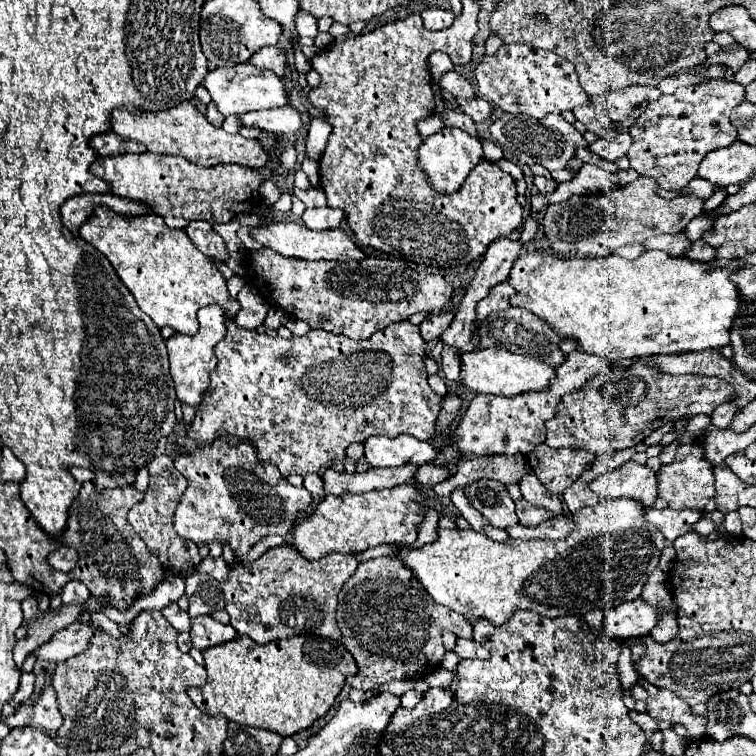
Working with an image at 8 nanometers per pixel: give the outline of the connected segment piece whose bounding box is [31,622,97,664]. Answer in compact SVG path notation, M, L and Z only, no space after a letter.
M75 622L75 624L67 626L65 630L59 630L59 634L55 634L49 642L39 646L31 654L43 662L53 662L53 664L63 662L63 660L83 652L87 648L91 632L95 632L95 630L97 630L95 626Z

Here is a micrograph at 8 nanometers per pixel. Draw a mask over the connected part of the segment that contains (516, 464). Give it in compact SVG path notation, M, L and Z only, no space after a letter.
M493 454L493 456L481 456L481 458L461 458L457 466L457 474L441 482L433 488L433 500L439 502L443 496L449 496L457 486L469 486L473 480L479 478L491 478L499 480L503 484L511 484L519 480L519 476L527 474L527 460L521 454Z

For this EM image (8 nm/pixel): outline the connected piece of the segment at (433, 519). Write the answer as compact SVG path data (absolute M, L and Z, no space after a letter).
M427 510L425 518L423 518L423 524L419 524L417 542L413 542L411 545L401 544L401 546L405 546L405 548L421 548L425 544L431 544L431 536L437 534L437 520L439 520L439 514L435 510Z

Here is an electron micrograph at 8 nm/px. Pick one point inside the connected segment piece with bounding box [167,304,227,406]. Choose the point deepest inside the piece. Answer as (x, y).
(192, 358)

